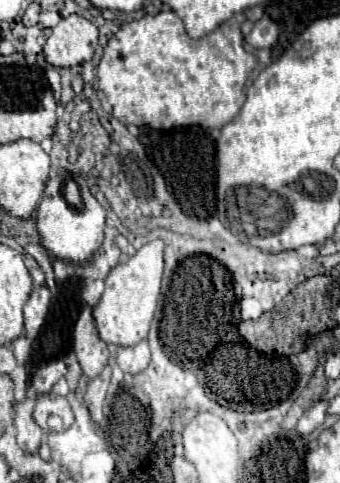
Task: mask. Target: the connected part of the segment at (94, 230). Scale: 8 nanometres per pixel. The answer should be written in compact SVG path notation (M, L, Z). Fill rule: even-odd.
M52 175L44 187L44 195L36 211L36 227L42 237L42 245L62 261L88 261L104 239L104 209L92 197L88 185L80 185L80 197L80 207L70 205L64 197L64 175Z

